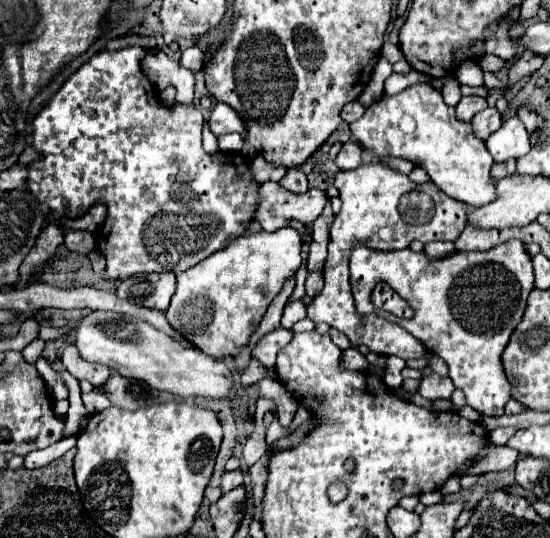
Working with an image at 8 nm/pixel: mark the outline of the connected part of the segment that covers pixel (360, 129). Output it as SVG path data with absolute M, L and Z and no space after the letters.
M413 84L399 94L379 98L365 110L363 118L359 118L357 122L351 124L351 132L357 138L357 142L363 144L363 150L371 152L377 160L393 156L393 158L403 158L403 160L413 162L415 166L423 168L429 174L431 182L439 190L443 190L447 196L451 196L459 202L465 202L471 206L483 206L495 198L495 182L489 176L493 158L487 152L485 142L477 140L477 136L471 128L471 122L459 120L455 116L455 108L447 106L443 102L441 92L437 88L433 88L431 84Z

